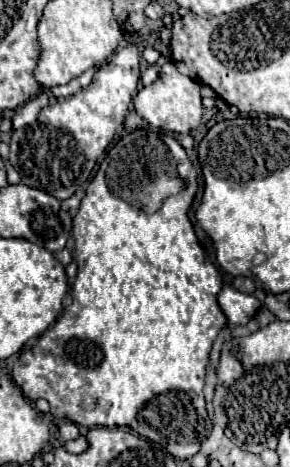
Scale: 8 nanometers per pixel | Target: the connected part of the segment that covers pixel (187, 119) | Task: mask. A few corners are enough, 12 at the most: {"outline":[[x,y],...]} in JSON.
{"outline":[[173,62],[141,89],[135,111],[155,129],[201,125],[201,85]]}

